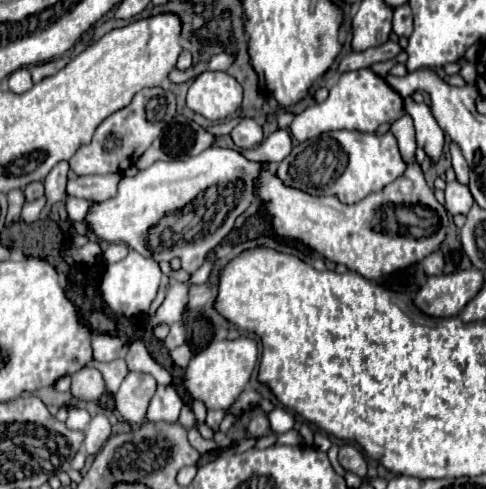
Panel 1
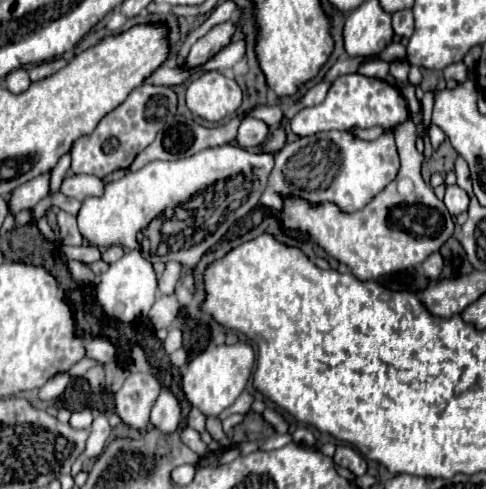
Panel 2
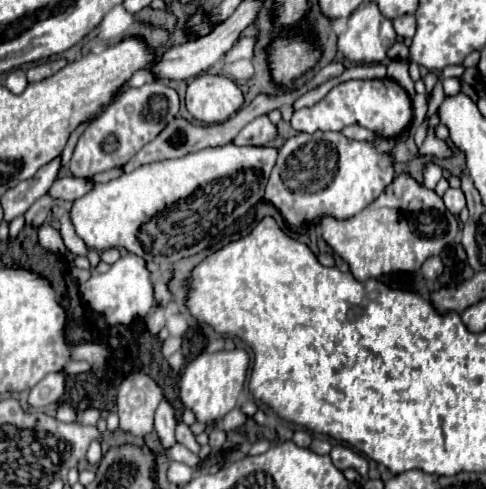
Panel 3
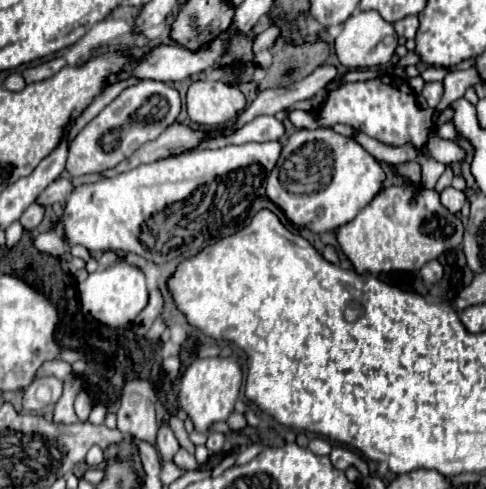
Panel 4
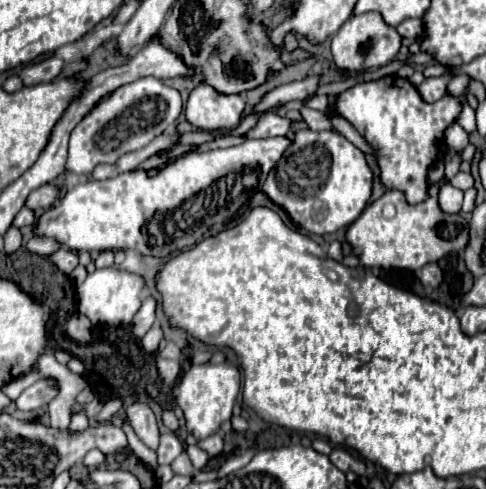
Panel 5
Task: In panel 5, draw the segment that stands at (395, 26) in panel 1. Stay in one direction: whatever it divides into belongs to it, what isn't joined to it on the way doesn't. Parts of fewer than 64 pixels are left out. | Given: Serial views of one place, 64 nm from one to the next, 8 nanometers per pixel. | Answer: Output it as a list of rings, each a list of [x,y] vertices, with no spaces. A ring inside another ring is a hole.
[[[408,18],[402,24],[398,24],[396,30],[404,38],[416,38],[422,32],[422,20],[420,18]]]

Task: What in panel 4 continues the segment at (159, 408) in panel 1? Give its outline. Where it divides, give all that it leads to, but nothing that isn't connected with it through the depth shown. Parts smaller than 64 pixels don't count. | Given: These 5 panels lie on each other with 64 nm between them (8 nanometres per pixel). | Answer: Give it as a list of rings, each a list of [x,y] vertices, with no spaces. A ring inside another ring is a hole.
[[[168,420],[160,424],[156,444],[158,444],[158,450],[160,450],[160,454],[162,454],[164,460],[172,460],[172,456],[174,456],[176,450],[180,448],[180,444],[178,444],[178,440],[176,440],[170,424],[168,424]]]

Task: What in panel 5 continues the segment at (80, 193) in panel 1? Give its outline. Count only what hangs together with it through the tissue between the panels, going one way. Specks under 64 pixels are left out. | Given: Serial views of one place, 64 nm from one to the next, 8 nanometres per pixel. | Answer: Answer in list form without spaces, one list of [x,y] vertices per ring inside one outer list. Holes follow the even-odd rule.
[[[44,184],[44,186],[40,186],[38,190],[34,190],[34,192],[28,196],[26,206],[32,208],[34,212],[44,212],[44,210],[48,210],[58,198],[60,198],[60,186]]]

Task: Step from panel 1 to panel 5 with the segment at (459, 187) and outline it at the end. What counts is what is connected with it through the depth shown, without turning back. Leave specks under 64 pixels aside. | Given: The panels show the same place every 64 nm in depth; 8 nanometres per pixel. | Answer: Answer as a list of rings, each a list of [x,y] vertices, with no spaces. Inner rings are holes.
[[[444,184],[440,188],[440,196],[438,196],[438,204],[444,212],[448,214],[458,214],[460,206],[462,206],[462,190],[454,188],[452,184]]]

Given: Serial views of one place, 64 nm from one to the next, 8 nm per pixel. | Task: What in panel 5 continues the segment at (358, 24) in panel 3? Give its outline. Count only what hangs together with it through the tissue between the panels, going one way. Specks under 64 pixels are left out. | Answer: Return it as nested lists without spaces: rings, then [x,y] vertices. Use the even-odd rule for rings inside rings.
[[[378,12],[354,14],[352,18],[348,18],[342,24],[342,28],[332,38],[332,56],[334,56],[334,62],[338,68],[360,72],[360,70],[368,70],[368,68],[386,66],[388,62],[392,62],[400,50],[400,42],[402,42],[402,38],[396,32],[396,28],[388,26]]]

